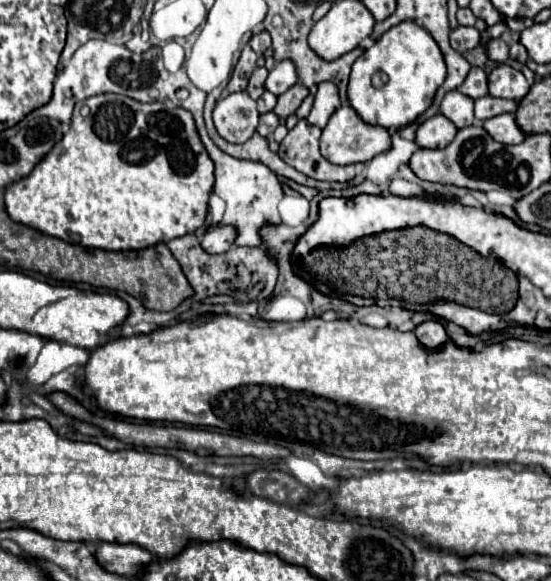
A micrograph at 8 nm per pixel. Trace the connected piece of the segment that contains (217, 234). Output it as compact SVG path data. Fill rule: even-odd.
M212 226L204 238L202 238L202 248L208 252L208 254L222 254L226 252L236 240L236 228L234 226Z

